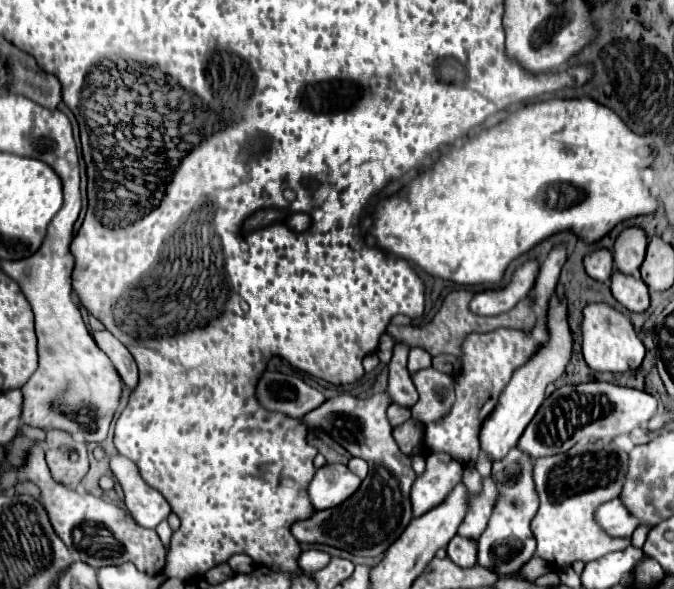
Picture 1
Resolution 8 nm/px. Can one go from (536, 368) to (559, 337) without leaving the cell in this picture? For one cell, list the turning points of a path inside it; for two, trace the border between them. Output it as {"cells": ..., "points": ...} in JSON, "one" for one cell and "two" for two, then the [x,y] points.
{"cells":"one","points":[[551,354]]}

